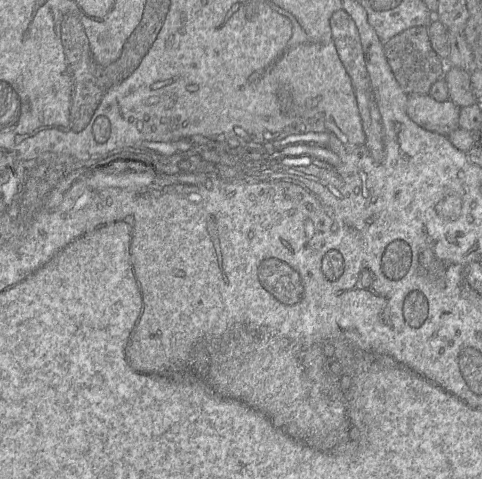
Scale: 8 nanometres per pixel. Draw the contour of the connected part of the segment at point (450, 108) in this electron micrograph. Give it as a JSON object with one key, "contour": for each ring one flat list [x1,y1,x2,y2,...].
{"contour":[[408,94,406,111,420,127,444,136,459,127,460,107,451,100,438,102,428,94]]}

